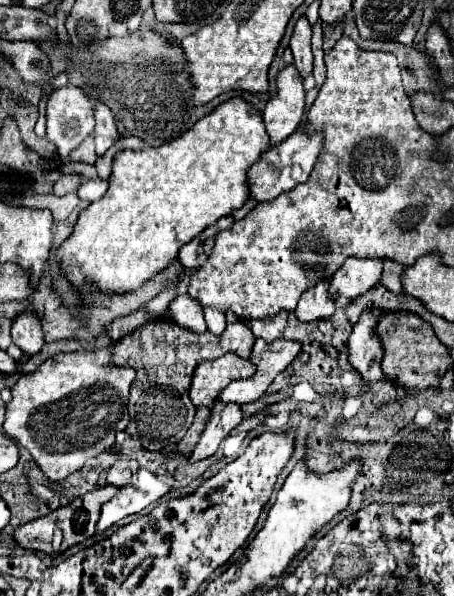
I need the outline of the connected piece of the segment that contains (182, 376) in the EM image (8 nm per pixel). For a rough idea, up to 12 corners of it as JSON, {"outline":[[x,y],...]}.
{"outline":[[150,322],[112,348],[136,370],[126,432],[162,452],[188,432],[200,360],[250,358],[244,322],[222,336]]}

